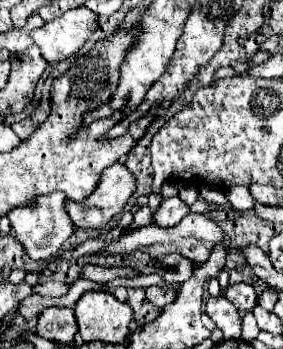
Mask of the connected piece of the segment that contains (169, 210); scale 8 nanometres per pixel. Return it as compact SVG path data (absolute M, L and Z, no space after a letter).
M172 196L164 198L158 210L152 212L152 220L158 226L176 226L182 220L182 216L186 216L188 212L190 212L188 206L178 196Z

